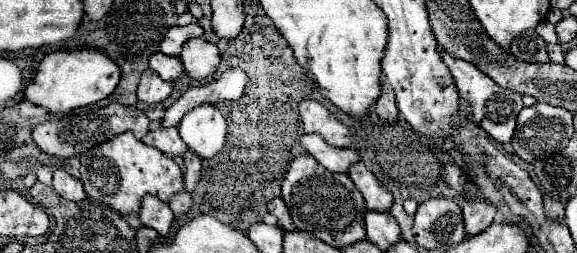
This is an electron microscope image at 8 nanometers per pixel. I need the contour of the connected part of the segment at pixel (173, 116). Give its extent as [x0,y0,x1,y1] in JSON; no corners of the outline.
[164,69,248,127]

